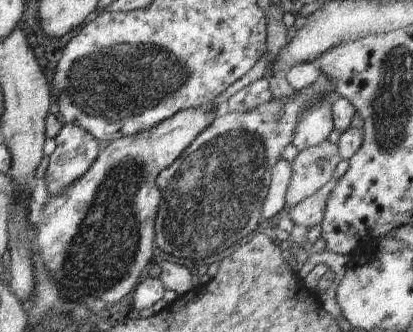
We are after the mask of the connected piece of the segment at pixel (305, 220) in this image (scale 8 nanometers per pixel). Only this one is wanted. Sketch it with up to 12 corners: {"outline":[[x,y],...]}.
{"outline":[[331,178],[289,210],[289,218],[311,228],[323,220],[326,200],[337,179]]}

